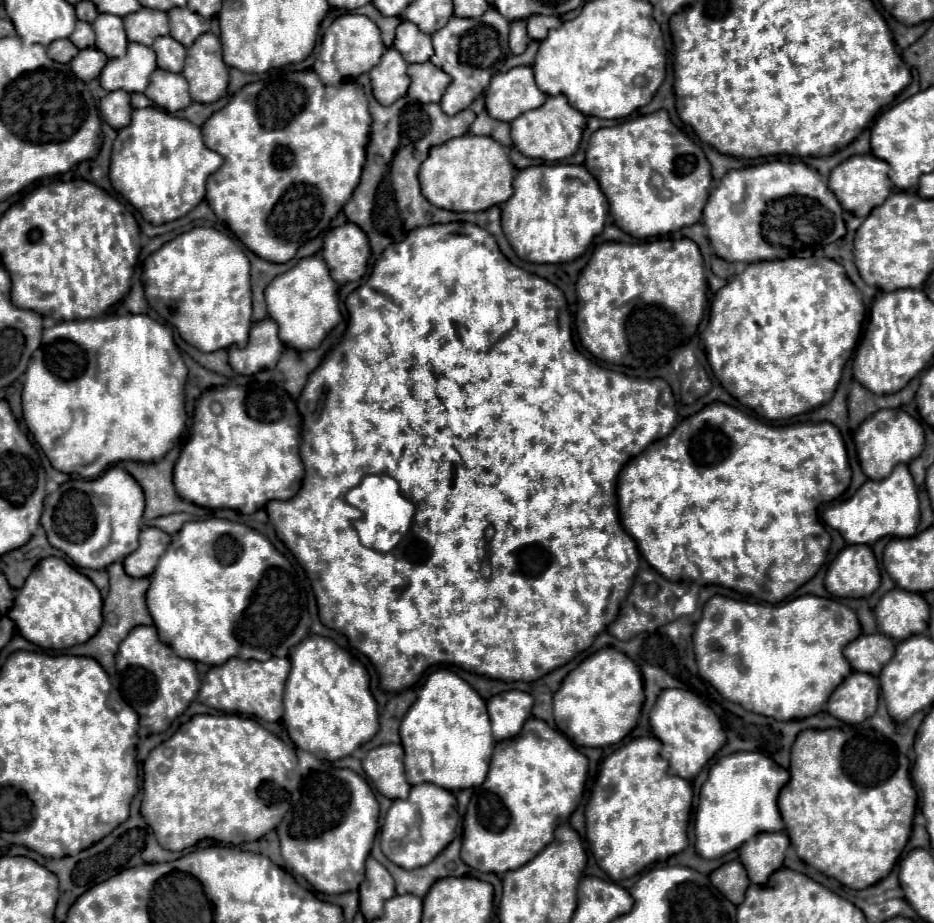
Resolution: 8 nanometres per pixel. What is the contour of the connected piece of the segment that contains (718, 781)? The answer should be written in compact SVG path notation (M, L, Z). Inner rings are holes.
M737 752L715 762L709 770L709 778L701 788L697 816L695 816L695 850L703 858L719 858L743 842L755 832L781 832L783 820L777 808L777 796L783 784L787 784L789 772L775 764L769 756L757 752Z

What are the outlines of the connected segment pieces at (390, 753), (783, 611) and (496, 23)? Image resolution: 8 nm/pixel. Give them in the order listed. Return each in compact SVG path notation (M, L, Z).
M385 744L369 750L363 760L363 770L383 796L391 800L407 798L411 786L405 780L401 744Z
M805 594L785 604L751 604L713 596L693 632L693 652L699 674L727 700L775 720L801 720L825 710L831 692L851 674L843 648L859 634L861 626L855 612L833 598Z
M493 8L479 18L453 16L445 28L433 34L435 54L431 56L431 62L451 76L451 84L445 96L441 98L443 112L447 112L449 116L461 112L477 98L479 92L487 88L491 76L503 68L505 58L509 56L507 36L509 36L509 22Z

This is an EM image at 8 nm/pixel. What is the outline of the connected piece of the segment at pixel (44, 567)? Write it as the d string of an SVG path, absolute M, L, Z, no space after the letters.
M43 558L17 592L9 610L11 620L21 636L45 650L61 650L73 644L87 642L101 626L101 594L99 588L63 558Z

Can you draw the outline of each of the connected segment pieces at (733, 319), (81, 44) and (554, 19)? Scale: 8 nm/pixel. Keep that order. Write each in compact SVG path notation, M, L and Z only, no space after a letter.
M789 257L785 260L769 260L755 262L755 264L749 264L741 274L737 274L733 280L729 280L717 294L715 294L715 300L711 304L711 318L709 318L709 326L705 328L703 332L703 346L705 346L705 354L707 354L707 360L713 368L713 374L717 376L717 380L721 382L721 386L733 396L737 398L743 406L755 410L759 416L763 418L769 418L769 420L777 420L777 418L791 418L791 416L797 416L797 414L803 414L803 412L809 412L825 402L831 400L839 380L841 380L841 372L843 372L843 366L845 363L853 357L855 352L855 346L858 344L858 340L861 335L861 326L864 323L864 319L867 317L867 310L863 306L863 300L861 300L861 292L855 288L855 285L848 281L845 268L831 258L815 257L799 258Z
M79 20L75 32L71 34L69 40L71 40L79 50L81 50L81 48L91 48L91 46L95 46L95 32L93 32L91 24Z
M529 16L527 18L527 32L533 40L543 40L551 28L559 28L561 20L559 16Z

